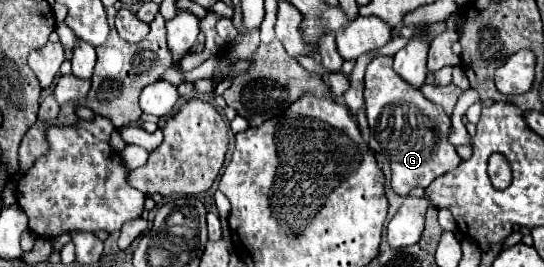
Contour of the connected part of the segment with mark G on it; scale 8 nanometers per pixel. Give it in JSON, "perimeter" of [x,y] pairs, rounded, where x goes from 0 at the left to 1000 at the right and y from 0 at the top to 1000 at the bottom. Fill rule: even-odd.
{"perimeter":[[[689,213],[678,236],[671,266],[671,401],[682,506],[693,513],[700,566],[719,610],[719,693],[726,723],[752,730],[763,700],[781,708],[796,670],[847,610],[836,543],[825,536],[829,438],[814,401],[792,386],[767,326],[752,318],[722,266],[722,213]]]}

